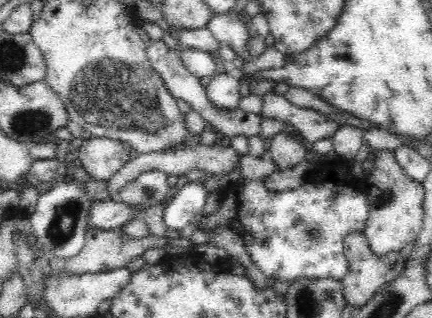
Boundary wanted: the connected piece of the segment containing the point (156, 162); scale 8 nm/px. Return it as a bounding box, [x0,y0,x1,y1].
[107,142,241,199]

